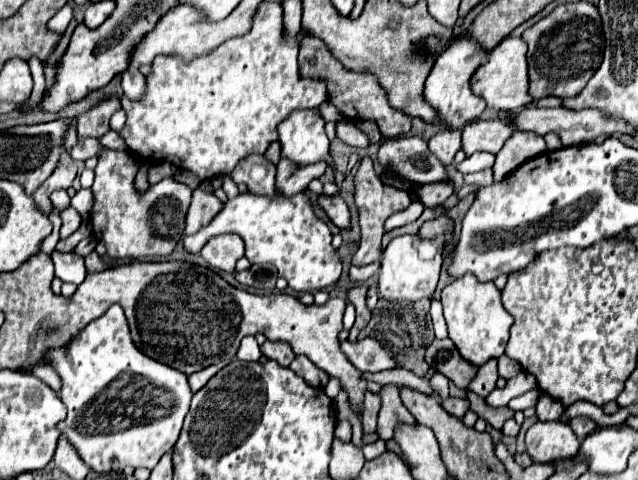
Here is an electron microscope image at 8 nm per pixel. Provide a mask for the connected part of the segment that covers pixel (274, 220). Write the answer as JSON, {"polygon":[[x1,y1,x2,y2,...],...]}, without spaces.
{"polygon":[[243,192,233,200,227,200,221,212,203,226,197,234,185,236,183,246,187,252,197,254,213,236,235,232,245,240,247,260,251,264,273,264,281,278,287,280,295,292,315,292,333,286,341,276,341,260,331,246,331,230,313,212,313,202,305,192,295,196,259,196]]}

